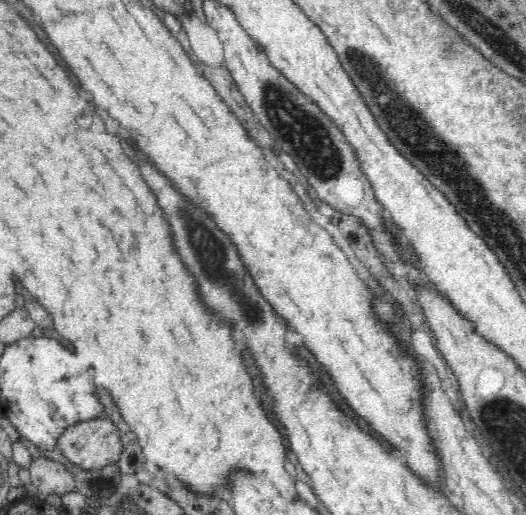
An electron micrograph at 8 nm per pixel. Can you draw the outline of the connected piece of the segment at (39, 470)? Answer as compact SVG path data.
M45 457L36 458L29 467L31 494L39 499L63 496L75 490L73 475L60 462Z

